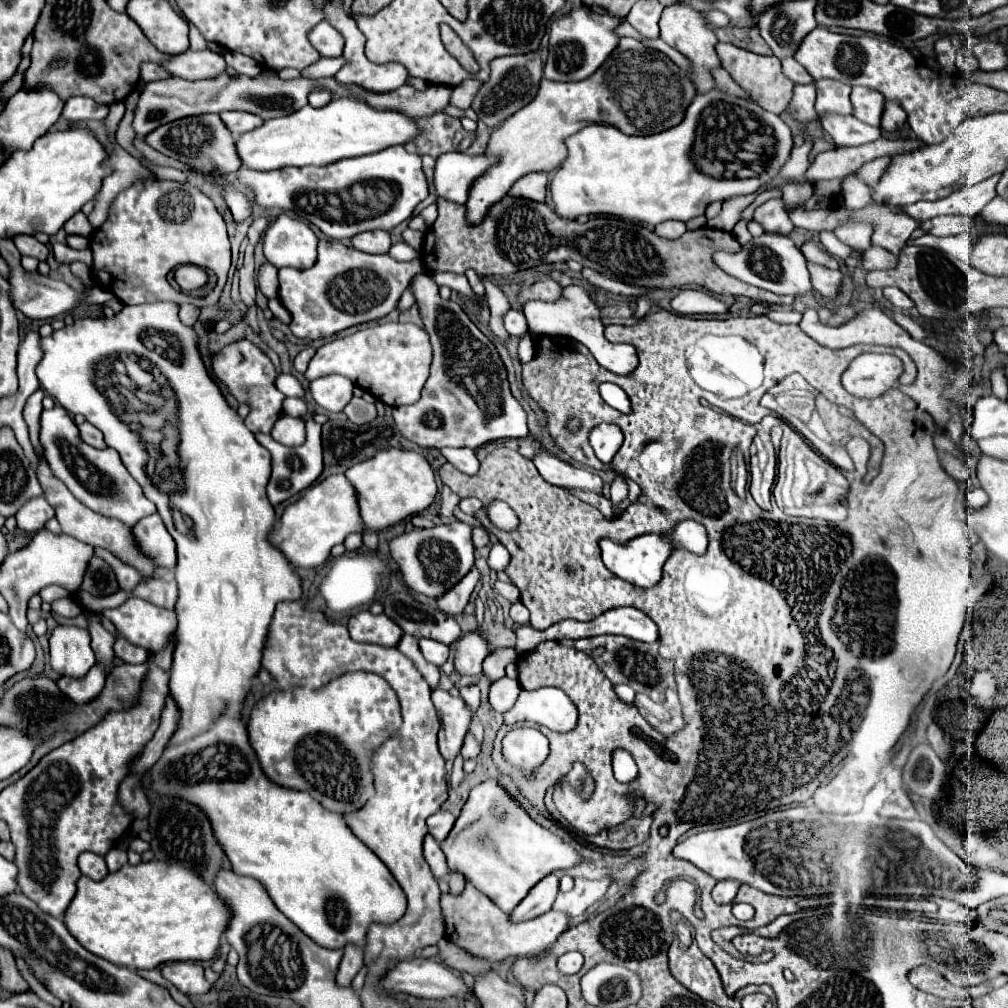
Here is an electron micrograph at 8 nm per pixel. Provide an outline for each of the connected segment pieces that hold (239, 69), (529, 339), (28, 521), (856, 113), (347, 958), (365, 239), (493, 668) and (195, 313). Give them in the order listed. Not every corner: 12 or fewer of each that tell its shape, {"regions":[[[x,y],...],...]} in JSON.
{"regions":[[[227,53],[225,61],[239,75],[257,77],[261,67],[239,53]],[[529,332],[518,346],[518,357],[523,364],[535,355],[535,338]],[[45,497],[27,501],[17,517],[17,527],[37,533],[53,517]],[[853,87],[853,117],[879,127],[885,97]],[[347,945],[337,969],[337,985],[349,987],[363,967],[363,949]],[[365,231],[351,239],[353,247],[367,253],[387,253],[387,231]],[[509,647],[493,649],[483,661],[483,673],[497,681],[517,659]],[[181,305],[179,319],[193,325],[199,319],[195,305]]]}

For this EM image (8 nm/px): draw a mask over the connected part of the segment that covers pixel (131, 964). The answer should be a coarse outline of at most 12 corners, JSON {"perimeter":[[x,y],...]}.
{"perimeter":[[165,861],[81,877],[71,935],[129,969],[211,961],[231,919]]}

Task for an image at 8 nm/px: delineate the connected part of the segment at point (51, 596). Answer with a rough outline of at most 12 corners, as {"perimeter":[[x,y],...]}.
{"perimeter":[[59,585],[43,587],[39,591],[43,601],[53,603],[55,599],[69,597],[67,589]]}

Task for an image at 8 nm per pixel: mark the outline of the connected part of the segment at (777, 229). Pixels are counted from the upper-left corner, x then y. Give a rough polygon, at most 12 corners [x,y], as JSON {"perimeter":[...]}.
{"perimeter":[[783,199],[759,205],[753,219],[765,231],[789,235],[793,223]]}

